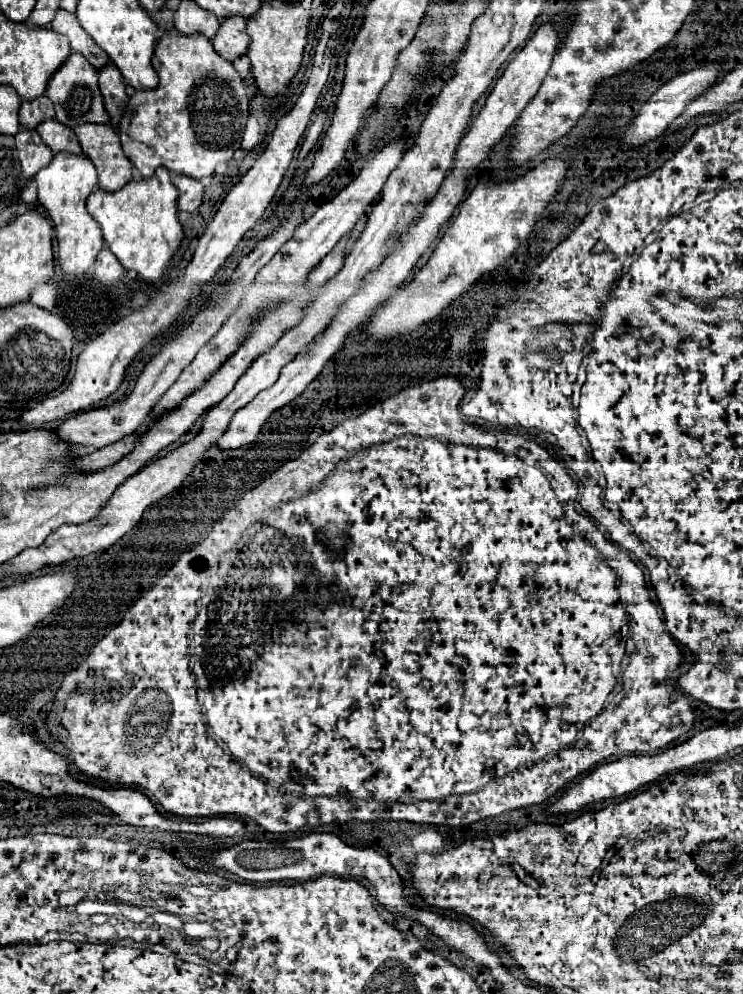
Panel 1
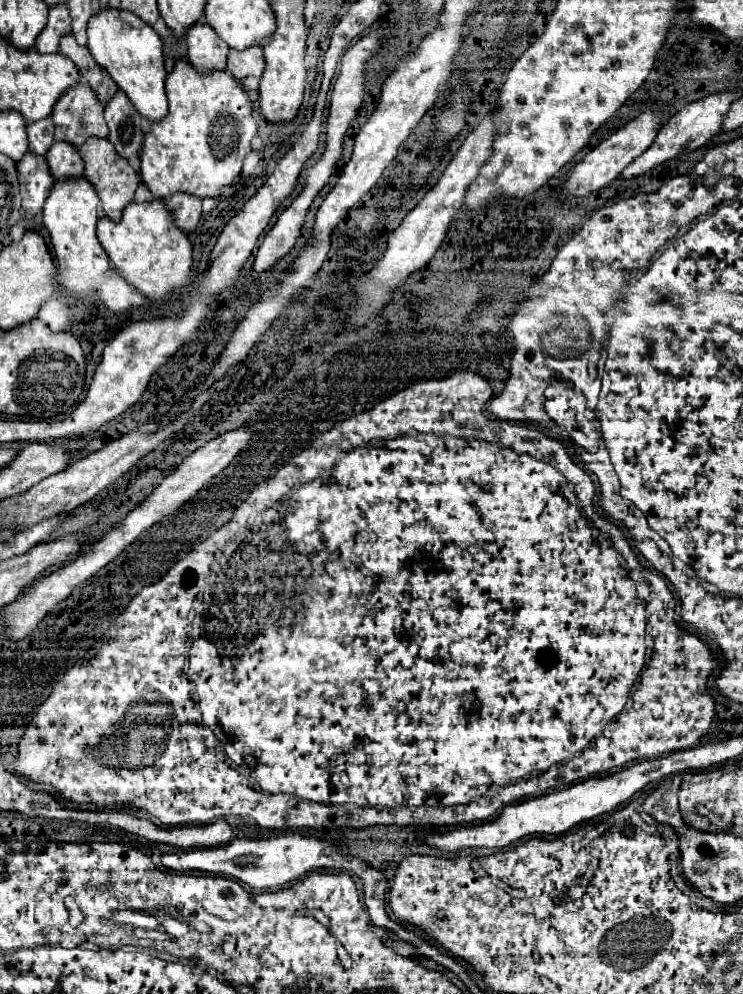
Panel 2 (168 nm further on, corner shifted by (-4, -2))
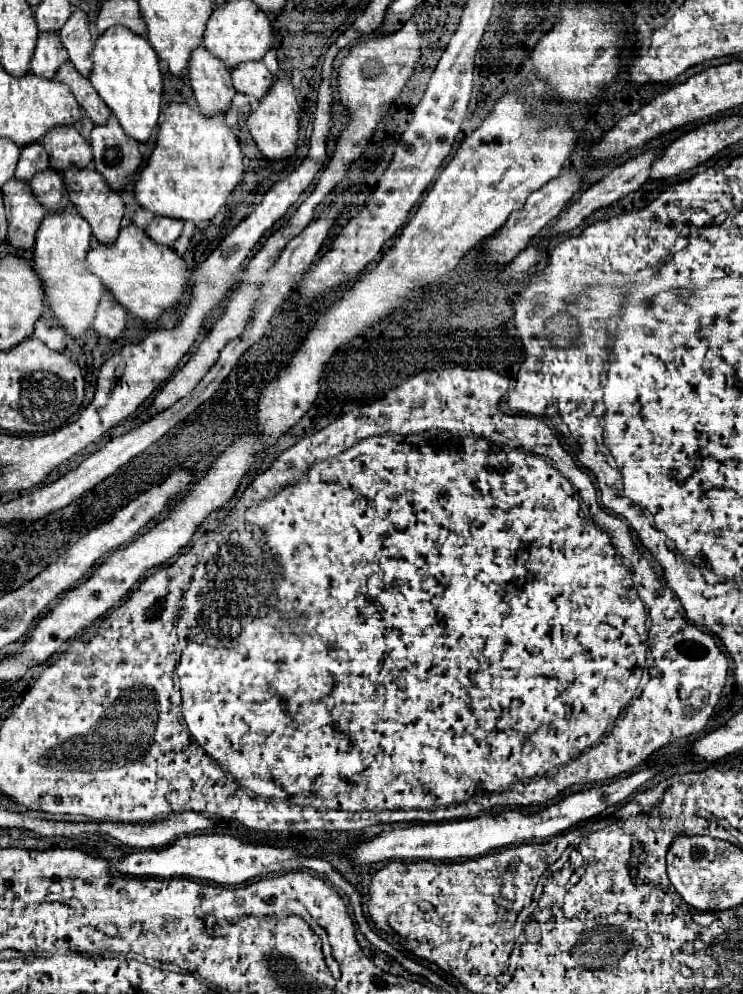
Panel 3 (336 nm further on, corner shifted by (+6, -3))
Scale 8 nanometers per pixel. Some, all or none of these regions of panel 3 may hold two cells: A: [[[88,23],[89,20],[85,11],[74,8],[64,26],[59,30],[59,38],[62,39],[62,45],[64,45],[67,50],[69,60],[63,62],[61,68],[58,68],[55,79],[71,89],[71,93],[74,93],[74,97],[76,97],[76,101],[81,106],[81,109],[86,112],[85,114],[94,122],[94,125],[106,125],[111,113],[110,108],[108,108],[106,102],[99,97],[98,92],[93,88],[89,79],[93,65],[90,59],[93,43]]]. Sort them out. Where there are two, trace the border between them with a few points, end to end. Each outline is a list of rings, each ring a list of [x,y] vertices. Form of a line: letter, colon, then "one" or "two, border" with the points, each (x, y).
A: two, border (69, 58), (73, 66), (83, 76), (88, 77)

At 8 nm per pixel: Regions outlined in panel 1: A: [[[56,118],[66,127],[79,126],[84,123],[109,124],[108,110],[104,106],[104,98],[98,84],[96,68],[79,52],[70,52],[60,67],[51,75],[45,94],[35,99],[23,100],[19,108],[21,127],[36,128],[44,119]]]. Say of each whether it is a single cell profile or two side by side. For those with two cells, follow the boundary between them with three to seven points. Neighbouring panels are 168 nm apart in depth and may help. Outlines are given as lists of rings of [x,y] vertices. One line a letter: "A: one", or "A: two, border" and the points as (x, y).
A: two, border (45, 93), (53, 102), (55, 117)

